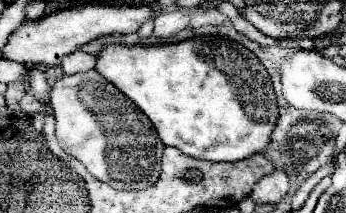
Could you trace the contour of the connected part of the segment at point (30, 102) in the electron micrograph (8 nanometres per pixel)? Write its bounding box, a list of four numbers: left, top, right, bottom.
[19,93,46,113]

